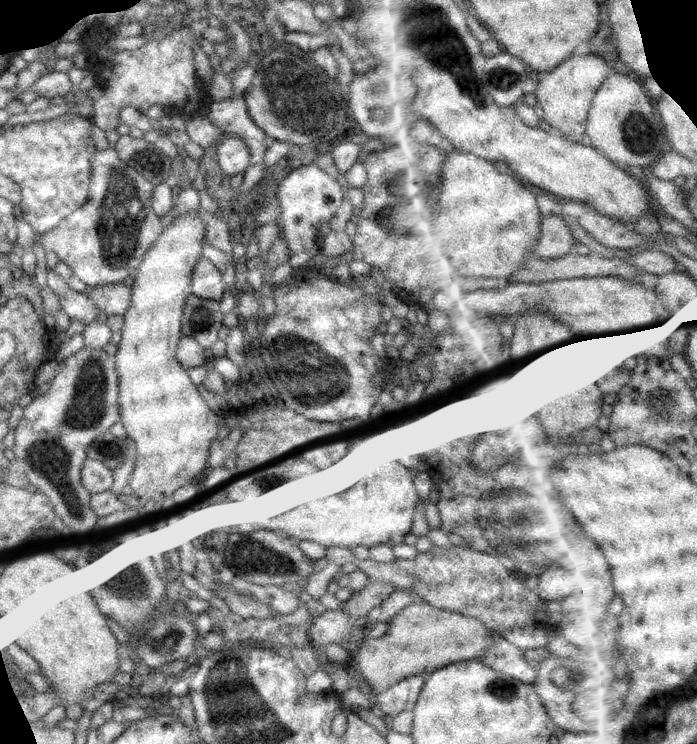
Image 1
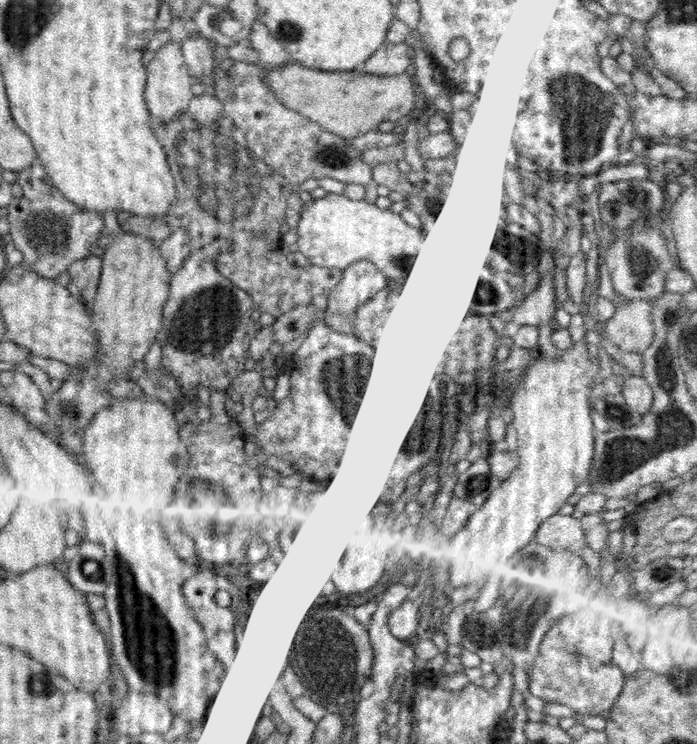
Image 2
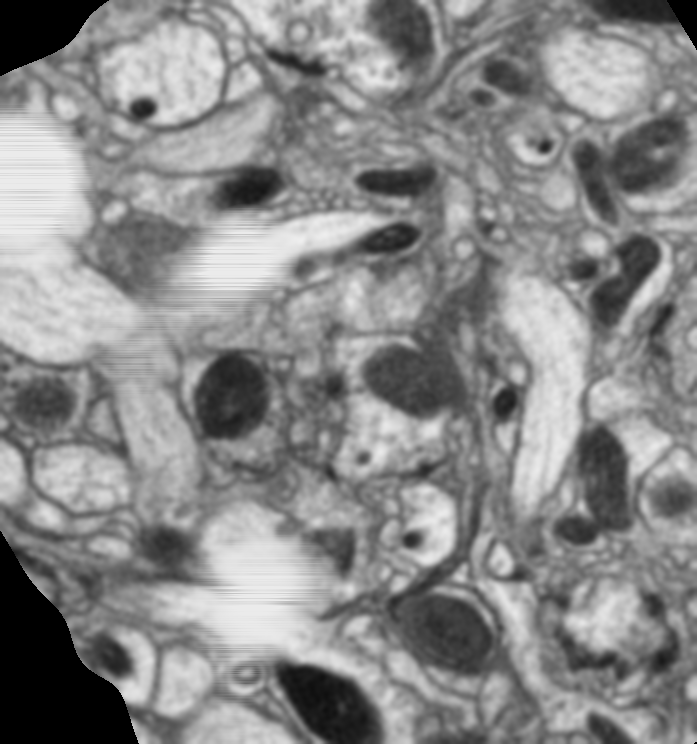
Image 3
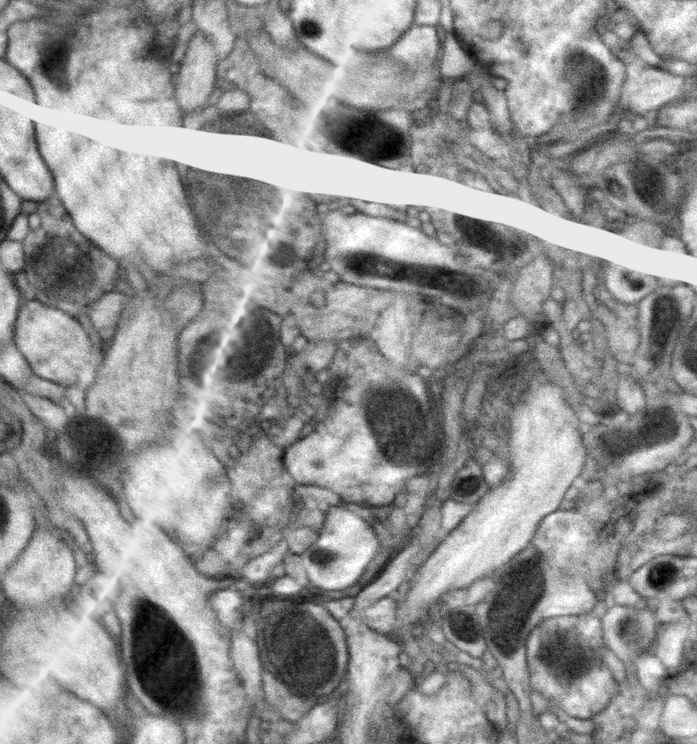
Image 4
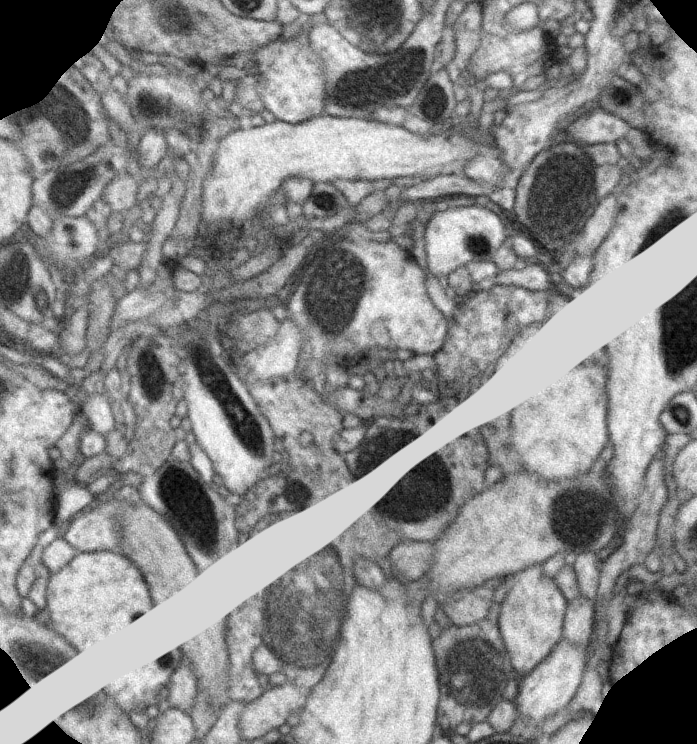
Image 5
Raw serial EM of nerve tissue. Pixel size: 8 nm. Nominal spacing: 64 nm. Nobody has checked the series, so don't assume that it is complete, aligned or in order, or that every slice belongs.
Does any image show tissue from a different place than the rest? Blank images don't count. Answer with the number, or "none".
none

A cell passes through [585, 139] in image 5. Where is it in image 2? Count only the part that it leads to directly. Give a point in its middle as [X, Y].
[330, 728]

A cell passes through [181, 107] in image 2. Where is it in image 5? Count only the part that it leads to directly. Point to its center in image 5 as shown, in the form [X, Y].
[267, 712]

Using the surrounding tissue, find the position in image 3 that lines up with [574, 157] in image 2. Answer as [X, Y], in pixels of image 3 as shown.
[417, 72]

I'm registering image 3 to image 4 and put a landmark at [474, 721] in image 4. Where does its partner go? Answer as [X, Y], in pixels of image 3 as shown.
[635, 606]

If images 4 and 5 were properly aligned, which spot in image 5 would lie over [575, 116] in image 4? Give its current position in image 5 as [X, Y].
[22, 381]

